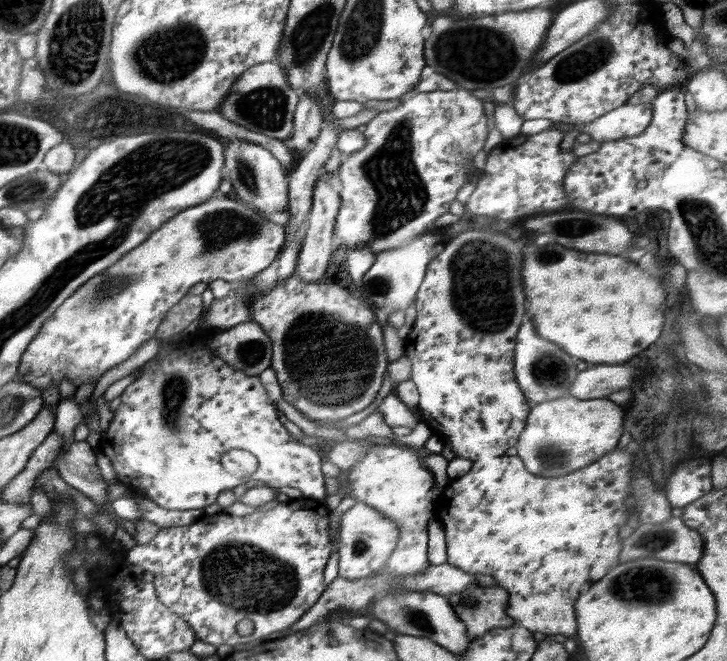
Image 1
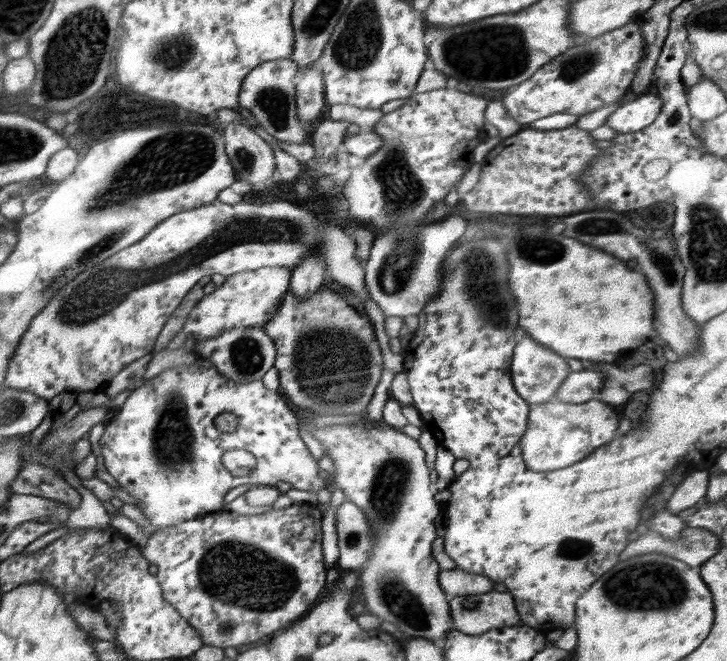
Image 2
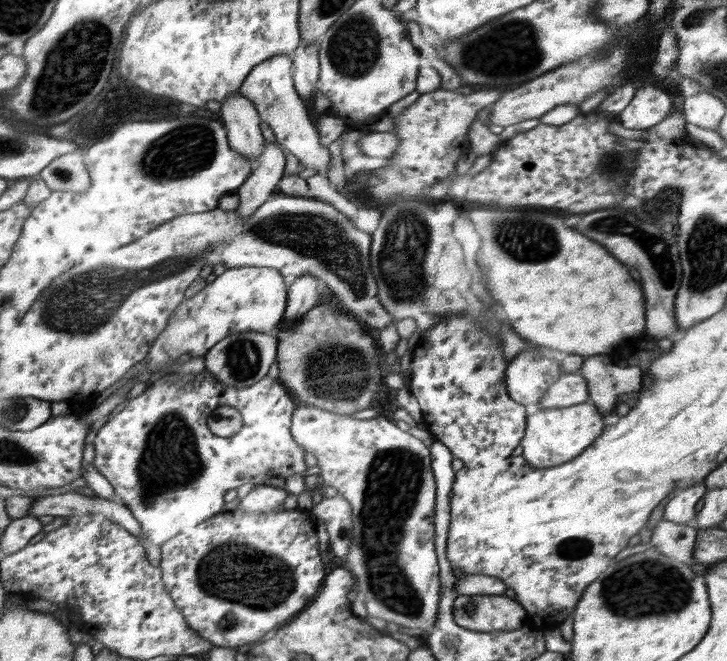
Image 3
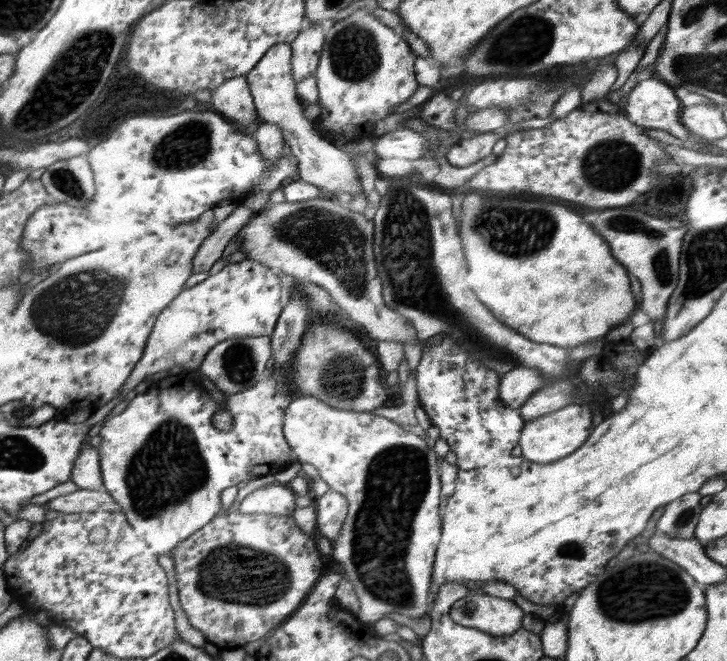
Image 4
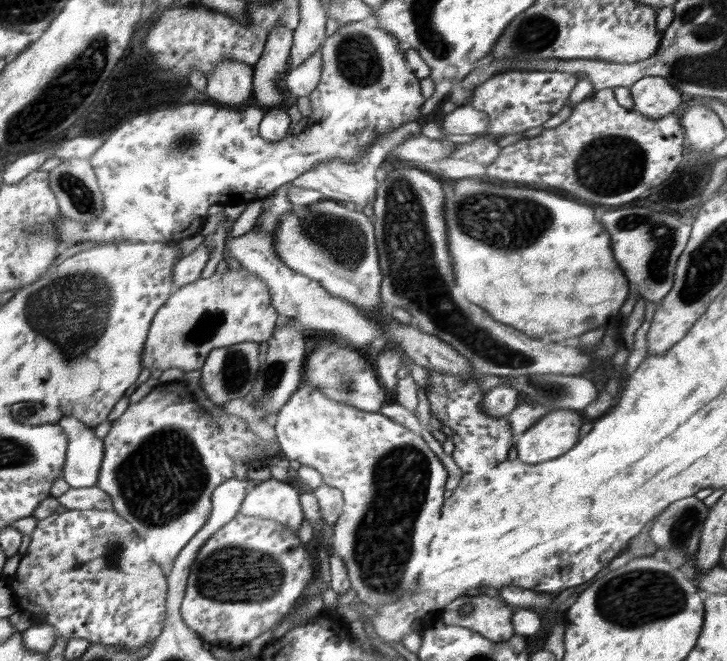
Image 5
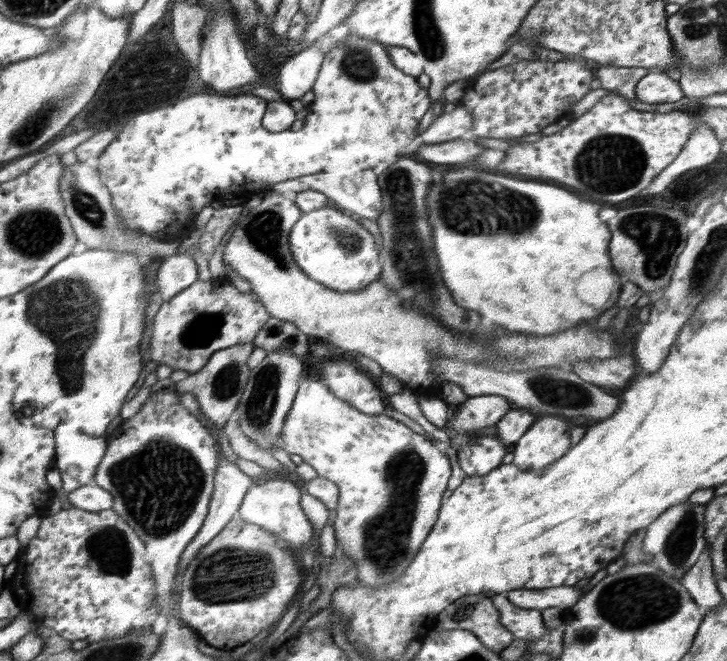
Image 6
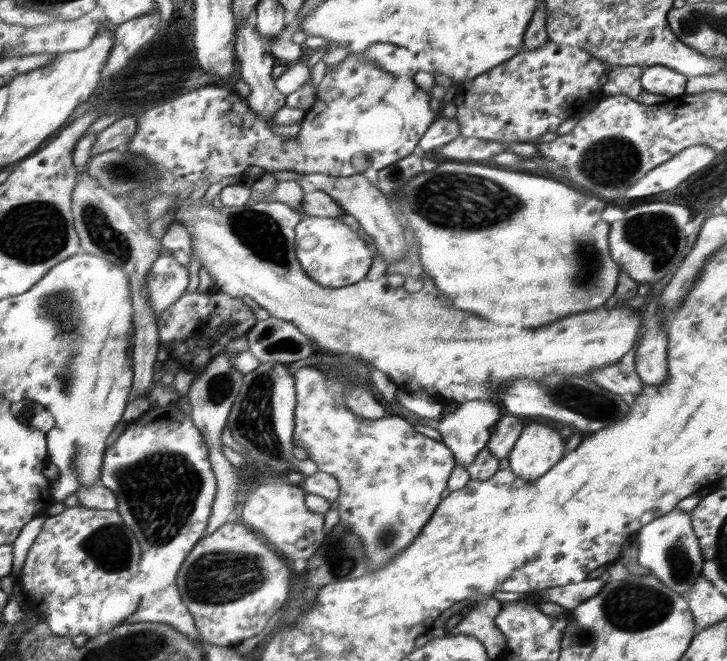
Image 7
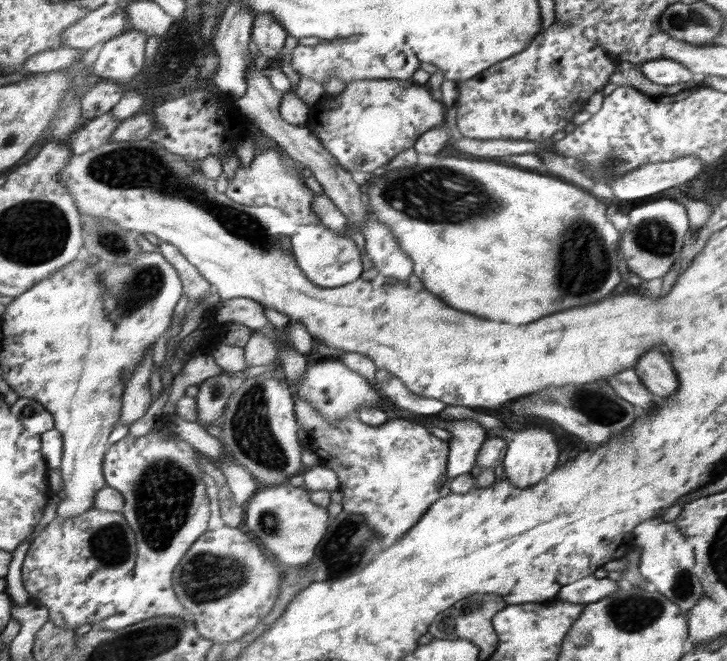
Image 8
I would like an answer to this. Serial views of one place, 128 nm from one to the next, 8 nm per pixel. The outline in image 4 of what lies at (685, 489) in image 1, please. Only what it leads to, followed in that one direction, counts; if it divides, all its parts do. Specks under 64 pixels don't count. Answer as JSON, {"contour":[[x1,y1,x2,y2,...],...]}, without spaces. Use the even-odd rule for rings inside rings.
{"contour":[[686,493,679,499,664,506,664,513,658,519,656,533,671,537,692,538,703,507,700,505,701,494]]}

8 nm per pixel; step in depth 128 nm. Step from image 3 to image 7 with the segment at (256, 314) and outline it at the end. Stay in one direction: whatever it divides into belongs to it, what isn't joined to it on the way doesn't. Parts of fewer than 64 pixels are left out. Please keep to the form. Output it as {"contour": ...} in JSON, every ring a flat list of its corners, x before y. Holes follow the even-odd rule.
{"contour":[[218,286,203,293,197,290,183,293,157,318,159,346,168,351,169,358,177,362,180,368,199,370,220,354,231,340,245,336,257,321,254,312,242,298,231,297,220,291]]}

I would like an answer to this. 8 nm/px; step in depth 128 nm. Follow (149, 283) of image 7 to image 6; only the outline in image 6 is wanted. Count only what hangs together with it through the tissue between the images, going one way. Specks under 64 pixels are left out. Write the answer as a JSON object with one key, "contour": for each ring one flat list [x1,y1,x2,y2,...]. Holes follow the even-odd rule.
{"contour":[[176,252,165,258,156,272,157,292,163,301,170,300,199,280,196,262,187,253]]}

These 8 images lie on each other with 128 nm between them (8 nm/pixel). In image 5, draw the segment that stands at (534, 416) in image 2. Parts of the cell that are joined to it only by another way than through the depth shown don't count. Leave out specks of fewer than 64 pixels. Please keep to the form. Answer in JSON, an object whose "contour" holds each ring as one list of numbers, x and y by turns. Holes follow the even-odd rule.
{"contour":[[560,409,546,413,536,424,516,437,518,460,538,464,559,458,579,441,582,420,575,410]]}

